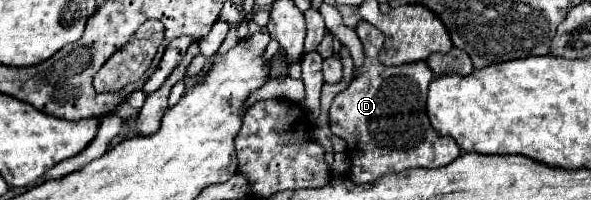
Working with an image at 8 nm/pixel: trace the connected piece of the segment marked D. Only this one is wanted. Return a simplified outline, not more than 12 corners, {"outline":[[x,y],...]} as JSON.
{"outline":[[360,20],[364,64],[330,106],[348,178],[368,184],[460,156],[426,114],[426,62],[384,68]]}

